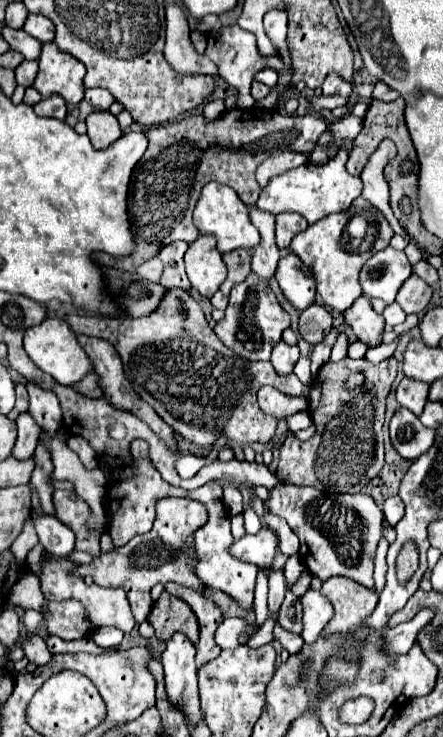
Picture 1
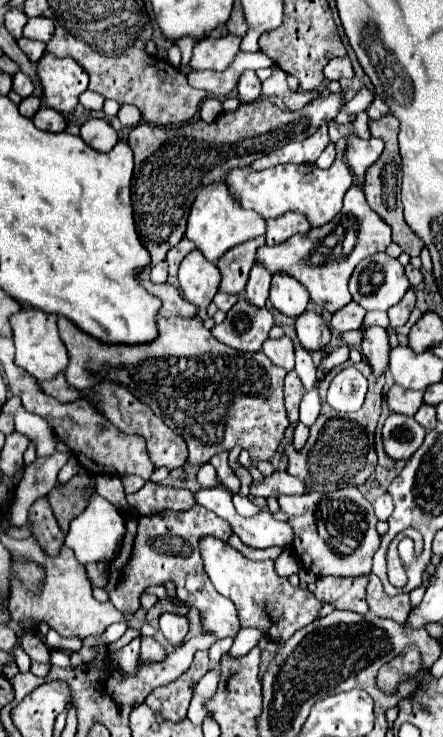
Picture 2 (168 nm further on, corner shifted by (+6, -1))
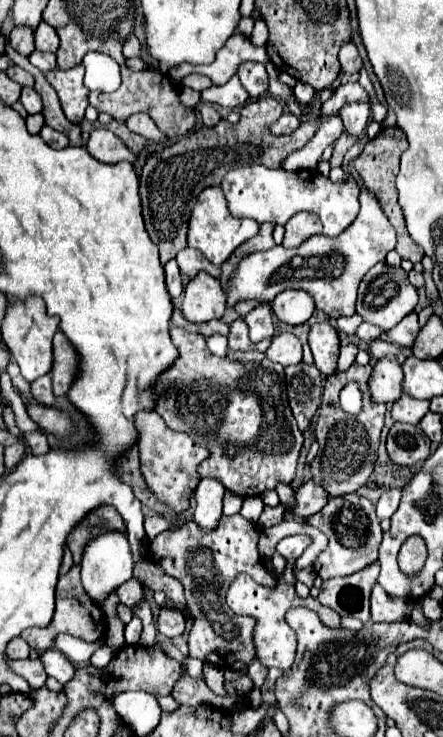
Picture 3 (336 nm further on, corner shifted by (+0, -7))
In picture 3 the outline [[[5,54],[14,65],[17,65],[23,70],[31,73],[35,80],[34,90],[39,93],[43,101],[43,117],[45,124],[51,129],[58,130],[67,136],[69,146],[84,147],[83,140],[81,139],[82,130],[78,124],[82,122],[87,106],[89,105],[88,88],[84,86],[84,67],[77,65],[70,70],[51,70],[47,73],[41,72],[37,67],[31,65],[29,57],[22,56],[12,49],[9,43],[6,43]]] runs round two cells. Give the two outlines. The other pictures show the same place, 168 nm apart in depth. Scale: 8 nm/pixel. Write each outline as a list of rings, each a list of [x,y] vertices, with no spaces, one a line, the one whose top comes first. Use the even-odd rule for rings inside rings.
[[[6,43],[5,54],[14,65],[17,65],[23,70],[31,73],[35,80],[34,90],[39,93],[43,101],[43,117],[45,124],[51,129],[58,130],[67,136],[69,146],[84,147],[83,140],[81,139],[82,130],[78,124],[73,124],[67,120],[65,113],[63,113],[58,94],[53,86],[47,82],[44,72],[38,70],[37,67],[31,65],[29,57],[22,56],[12,49],[9,43]]]
[[[77,65],[70,70],[51,70],[45,79],[58,94],[63,113],[69,122],[80,124],[89,105],[88,88],[84,86],[84,67]]]

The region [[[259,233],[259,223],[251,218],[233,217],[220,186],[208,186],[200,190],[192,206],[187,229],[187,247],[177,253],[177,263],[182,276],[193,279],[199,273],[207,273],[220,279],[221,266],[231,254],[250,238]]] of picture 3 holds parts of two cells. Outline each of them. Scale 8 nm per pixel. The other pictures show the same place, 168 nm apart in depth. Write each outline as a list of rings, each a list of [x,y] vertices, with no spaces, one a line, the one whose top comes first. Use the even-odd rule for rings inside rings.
[[[208,186],[200,190],[192,206],[187,229],[187,247],[199,250],[208,262],[222,266],[231,254],[250,238],[259,233],[259,223],[251,218],[233,217],[227,209],[227,203],[220,186]]]
[[[186,247],[177,253],[176,259],[182,276],[193,279],[199,273],[207,273],[213,278],[220,279],[221,267],[208,262],[197,249]]]

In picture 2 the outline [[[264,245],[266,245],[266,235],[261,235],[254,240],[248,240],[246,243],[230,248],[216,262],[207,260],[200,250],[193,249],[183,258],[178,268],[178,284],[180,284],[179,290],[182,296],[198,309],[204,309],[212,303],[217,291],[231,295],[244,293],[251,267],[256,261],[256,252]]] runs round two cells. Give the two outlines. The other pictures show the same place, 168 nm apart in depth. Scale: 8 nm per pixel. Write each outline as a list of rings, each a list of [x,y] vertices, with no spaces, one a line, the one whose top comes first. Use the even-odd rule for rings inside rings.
[[[266,235],[230,248],[220,260],[216,260],[222,280],[218,291],[231,295],[244,293],[251,267],[256,261],[256,252],[259,247],[266,245]]]
[[[198,249],[189,252],[178,268],[180,292],[198,309],[208,308],[222,280],[216,262],[211,262]]]

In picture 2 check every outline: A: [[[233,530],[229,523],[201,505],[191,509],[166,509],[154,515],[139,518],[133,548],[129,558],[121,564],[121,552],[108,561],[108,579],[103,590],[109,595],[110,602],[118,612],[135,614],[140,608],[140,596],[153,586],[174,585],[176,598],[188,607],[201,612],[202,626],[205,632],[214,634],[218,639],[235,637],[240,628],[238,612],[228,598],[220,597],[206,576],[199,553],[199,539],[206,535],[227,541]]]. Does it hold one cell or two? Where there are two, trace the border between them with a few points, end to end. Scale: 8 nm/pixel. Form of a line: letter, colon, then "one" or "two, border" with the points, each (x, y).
A: one

